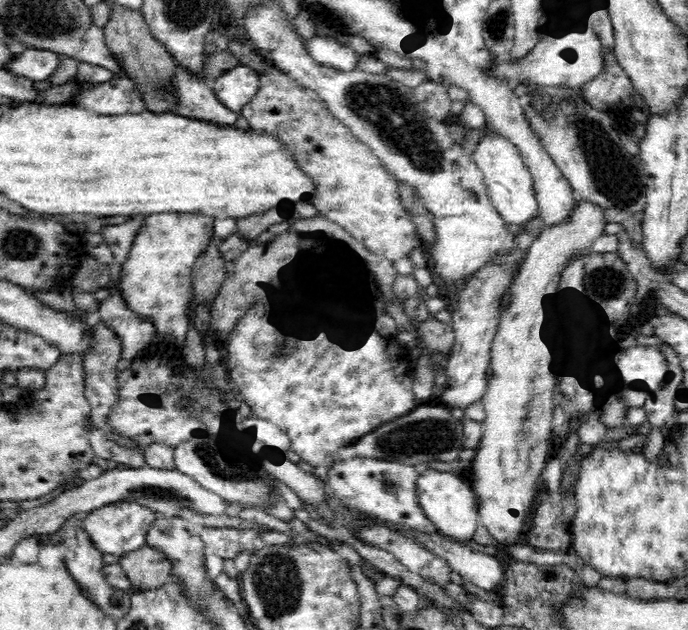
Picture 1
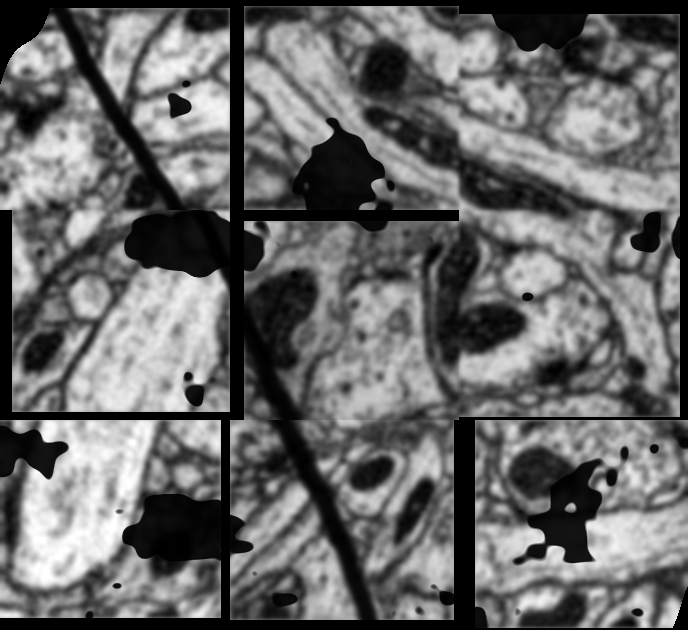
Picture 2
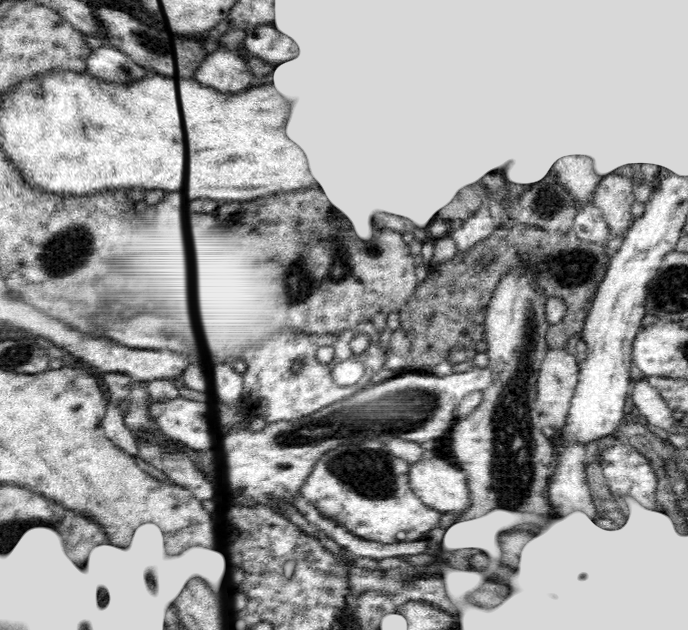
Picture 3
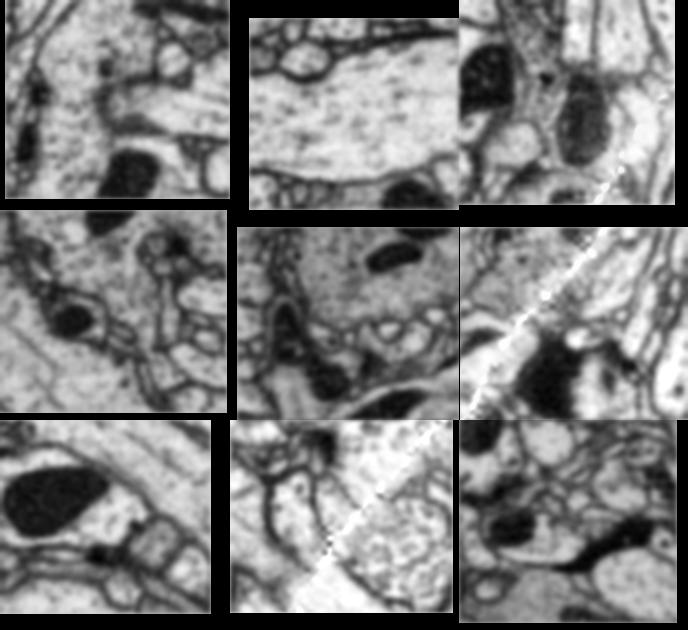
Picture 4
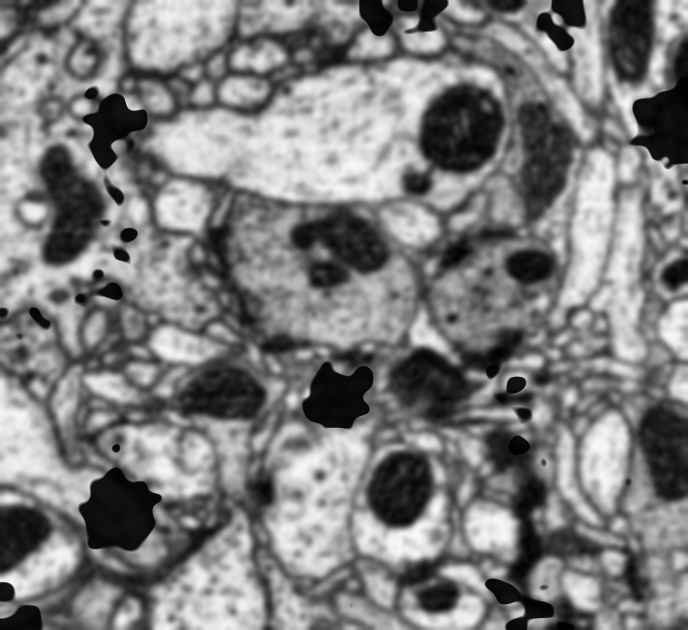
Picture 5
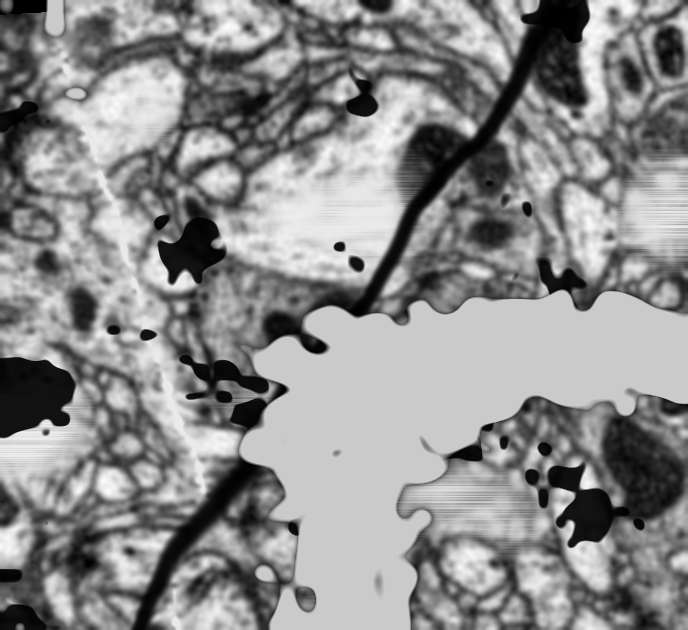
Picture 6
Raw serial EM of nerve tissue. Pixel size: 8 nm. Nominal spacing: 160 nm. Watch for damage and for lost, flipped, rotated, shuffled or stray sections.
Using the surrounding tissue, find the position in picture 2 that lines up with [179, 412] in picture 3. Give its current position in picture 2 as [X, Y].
[345, 505]

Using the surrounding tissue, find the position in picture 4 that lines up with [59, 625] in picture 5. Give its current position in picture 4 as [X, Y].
[113, 581]

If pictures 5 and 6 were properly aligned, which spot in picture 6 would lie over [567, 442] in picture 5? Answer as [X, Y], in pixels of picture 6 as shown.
[539, 462]

